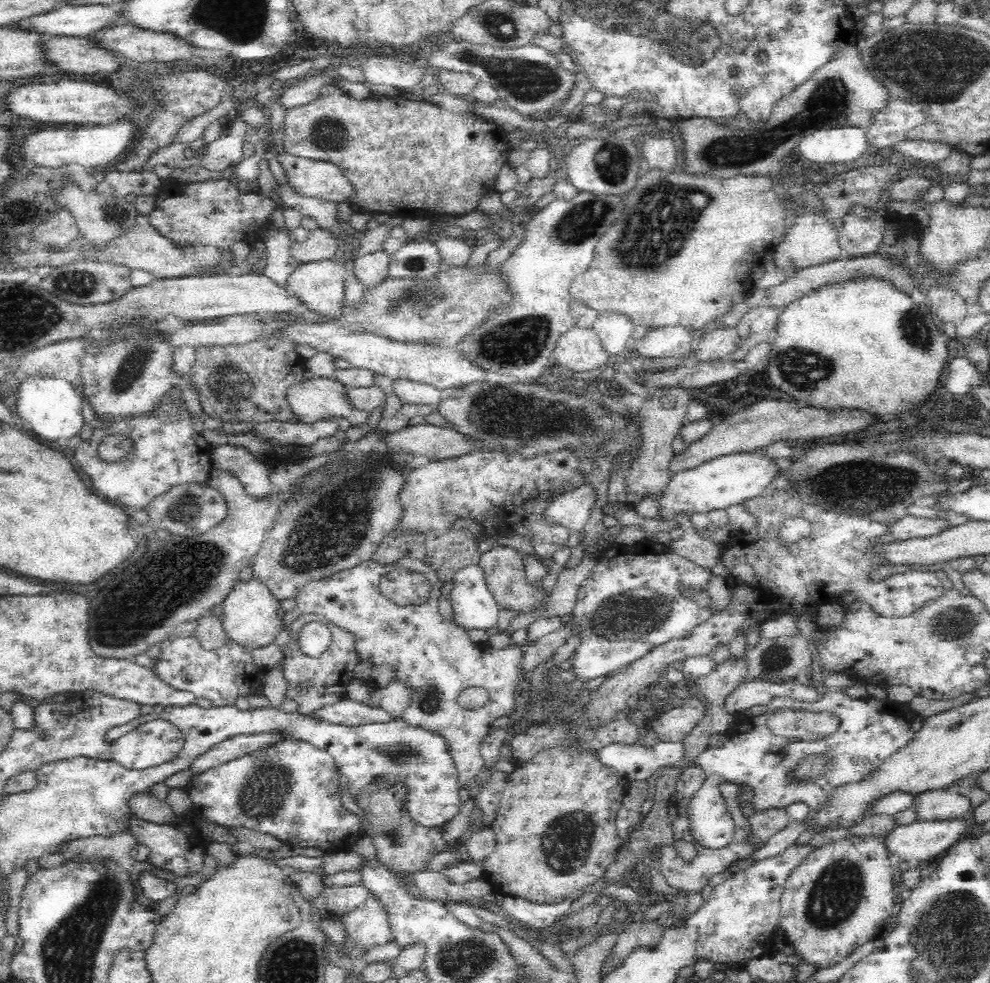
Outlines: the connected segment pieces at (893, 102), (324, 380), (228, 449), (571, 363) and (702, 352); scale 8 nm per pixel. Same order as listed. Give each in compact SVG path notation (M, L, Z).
M888 96L885 107L869 111L869 124L864 128L868 146L884 151L893 143L906 139L906 132L925 120L919 108L904 100Z
M312 377L312 378L300 378L296 382L290 382L284 390L284 396L286 397L286 403L291 409L293 415L301 418L302 422L316 422L324 417L338 418L338 416L346 416L352 424L362 424L366 420L368 414L359 412L350 407L348 401L346 401L346 389L344 385L338 383L333 377Z
M222 445L213 450L211 459L213 466L222 466L234 472L242 483L246 495L250 496L250 498L258 502L268 502L277 494L277 490L269 477L266 464L255 458L249 450L236 445Z
M575 324L558 336L551 356L554 363L584 372L598 369L609 355L593 327L582 328Z
M723 323L719 328L711 332L705 332L698 348L695 350L695 360L714 360L714 358L726 357L738 350L740 345L740 333L737 327L730 327Z

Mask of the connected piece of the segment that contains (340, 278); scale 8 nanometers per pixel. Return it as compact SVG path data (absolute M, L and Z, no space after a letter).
M334 260L298 264L287 277L287 287L311 310L334 314L344 301L345 267Z

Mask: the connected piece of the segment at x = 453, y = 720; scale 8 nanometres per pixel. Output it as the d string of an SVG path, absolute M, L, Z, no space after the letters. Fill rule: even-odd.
M402 558L402 560L397 560L396 563L389 565L380 564L373 559L365 560L354 568L344 569L328 578L305 584L295 597L297 605L292 611L287 612L284 624L288 626L295 620L301 619L302 616L322 614L328 621L356 635L355 649L360 660L372 656L374 665L385 663L392 665L394 671L398 672L397 678L415 688L413 697L408 708L404 711L402 719L411 724L412 727L420 727L435 736L440 736L446 742L450 759L456 767L458 788L468 792L469 798L472 798L472 802L476 806L476 810L480 812L482 824L488 827L496 818L503 789L506 786L506 779L502 772L493 772L489 776L489 780L481 782L481 772L485 766L485 758L482 756L479 747L489 732L489 724L492 724L500 716L509 715L514 709L515 693L523 677L523 673L519 669L523 652L520 646L493 649L486 643L475 645L469 640L466 629L447 624L438 611L438 606L440 606L438 600L441 596L442 587L442 583L438 581L434 570L422 563L422 560ZM400 567L421 573L426 578L431 586L426 602L406 607L396 606L396 603L382 594L382 591L380 591L382 577ZM473 688L484 689L489 696L488 700L475 711L460 705L457 700L461 692L465 693Z

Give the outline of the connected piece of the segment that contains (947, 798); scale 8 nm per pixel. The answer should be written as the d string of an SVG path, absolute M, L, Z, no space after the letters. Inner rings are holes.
M936 789L919 794L919 807L916 809L920 820L942 820L956 818L972 810L970 798L959 792Z

